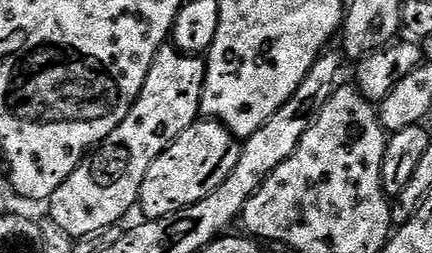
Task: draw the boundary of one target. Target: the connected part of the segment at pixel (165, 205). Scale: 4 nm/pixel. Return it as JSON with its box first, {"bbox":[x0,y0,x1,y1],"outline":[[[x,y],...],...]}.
{"bbox":[138,118,241,220],"outline":[[[207,118],[197,119],[196,123],[182,130],[182,134],[178,134],[175,142],[162,154],[158,154],[154,162],[150,162],[150,170],[146,170],[146,178],[142,178],[138,201],[139,211],[144,211],[143,215],[149,220],[161,220],[178,210],[186,210],[202,202],[210,194],[214,194],[214,190],[218,190],[222,182],[226,182],[226,178],[230,178],[230,174],[240,161],[241,147],[241,141],[225,124]]]}

